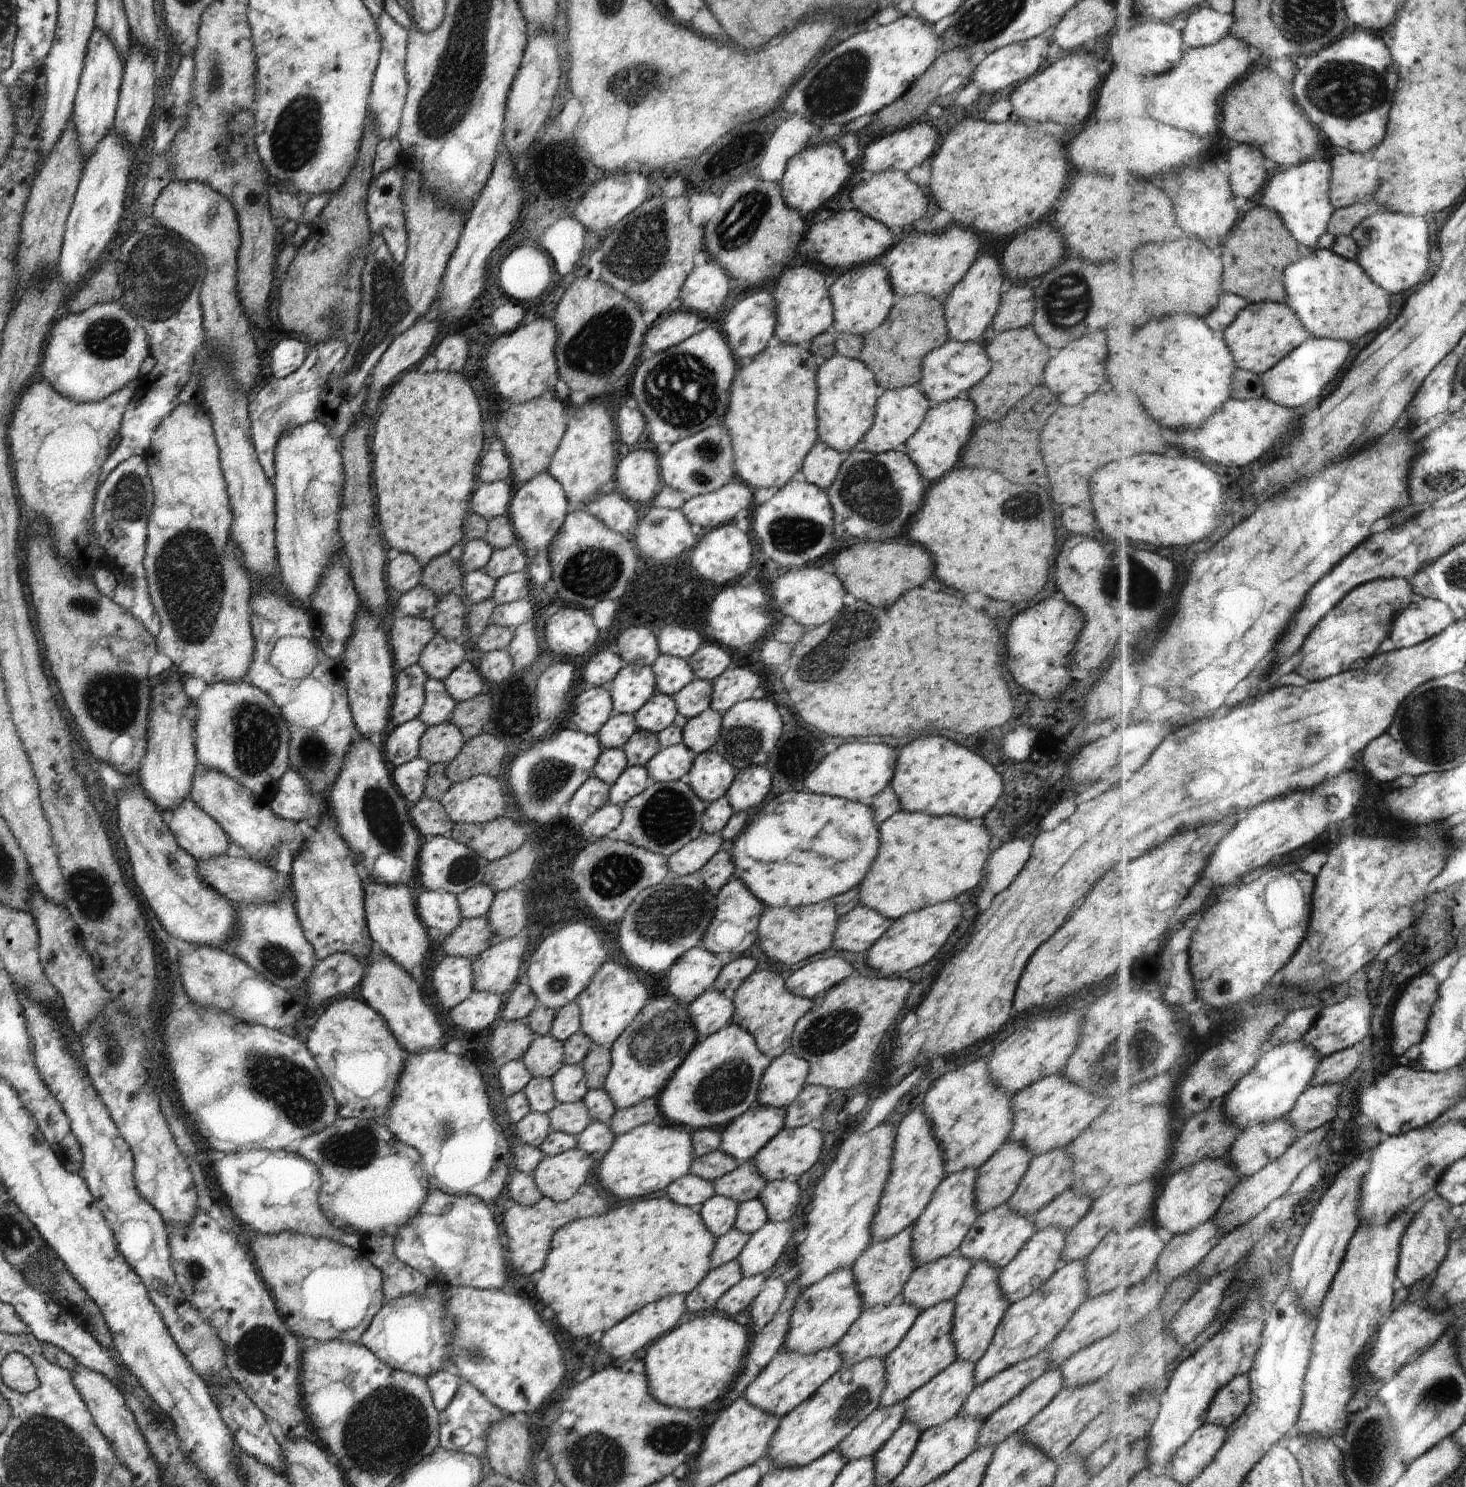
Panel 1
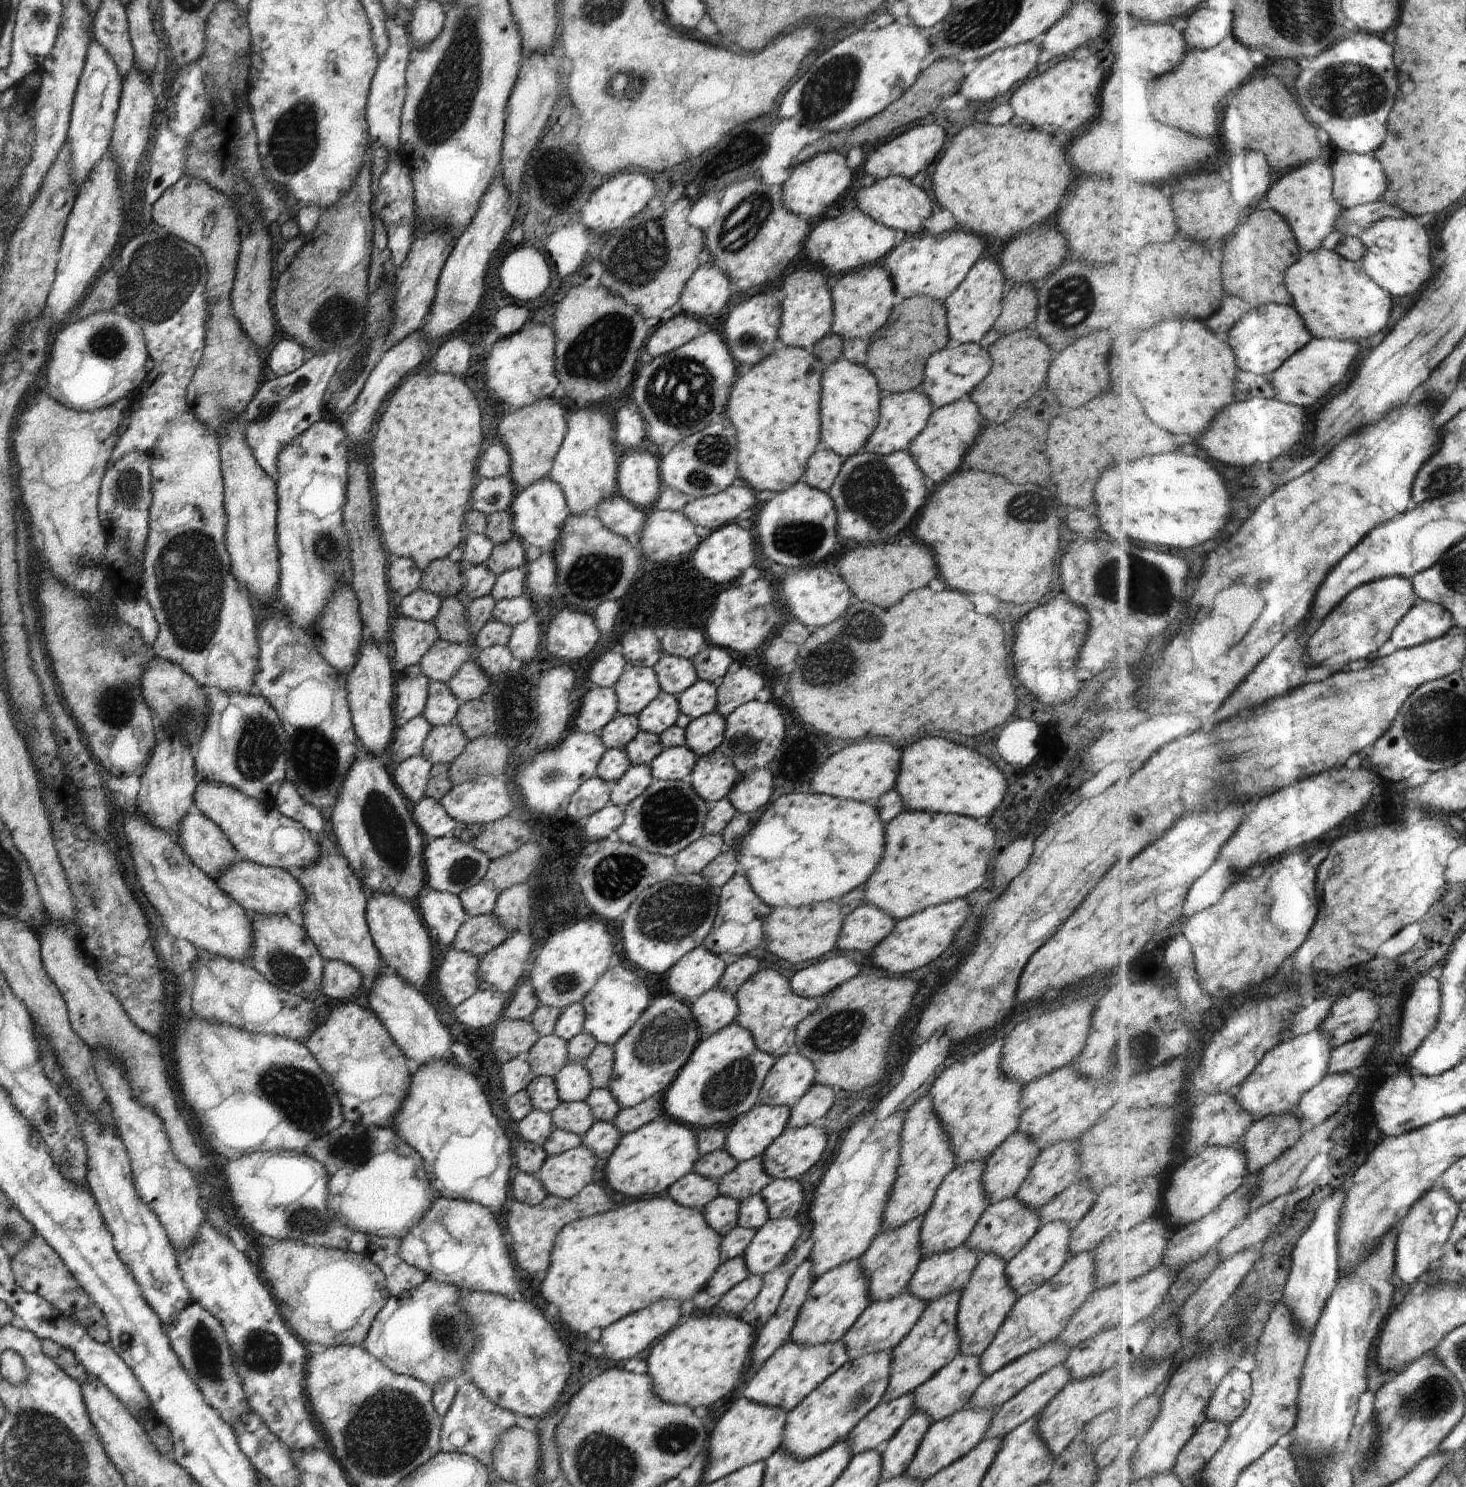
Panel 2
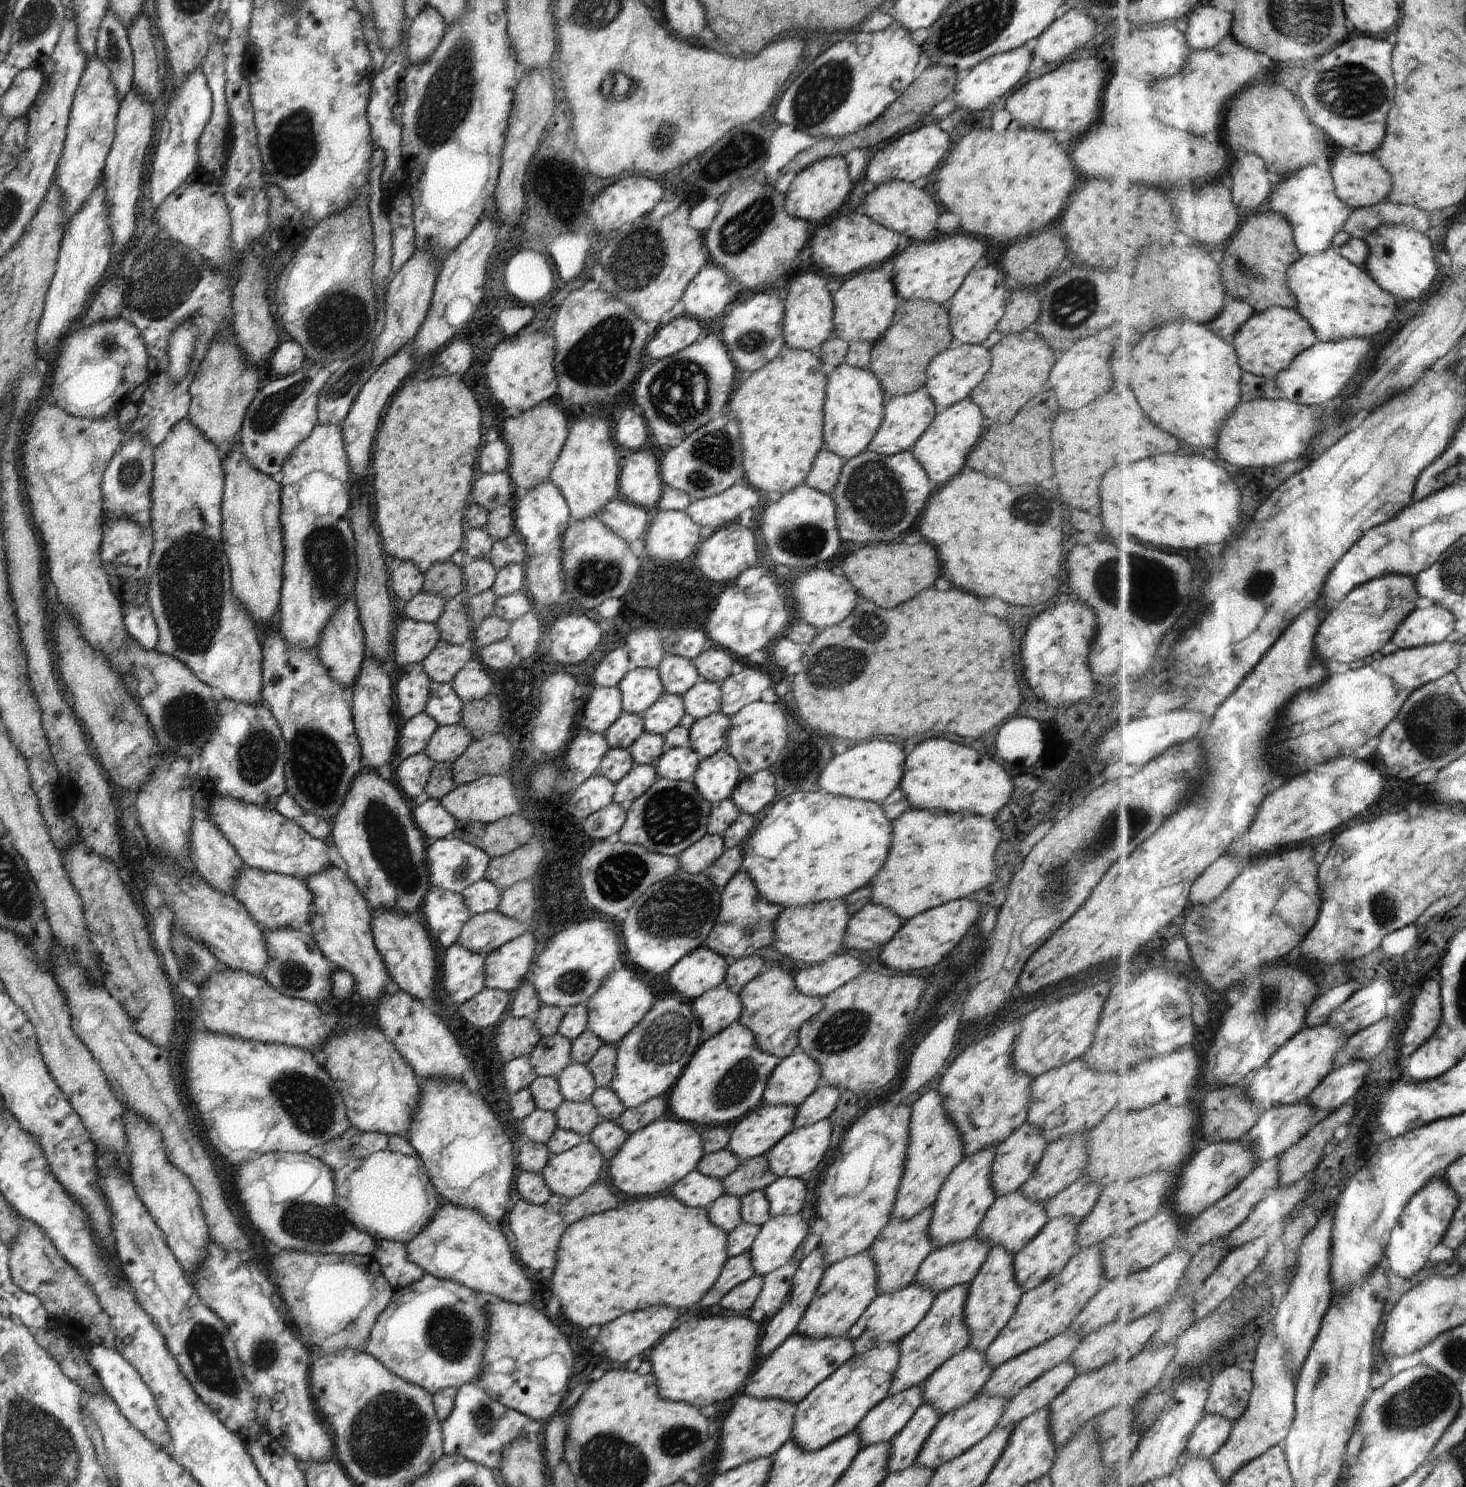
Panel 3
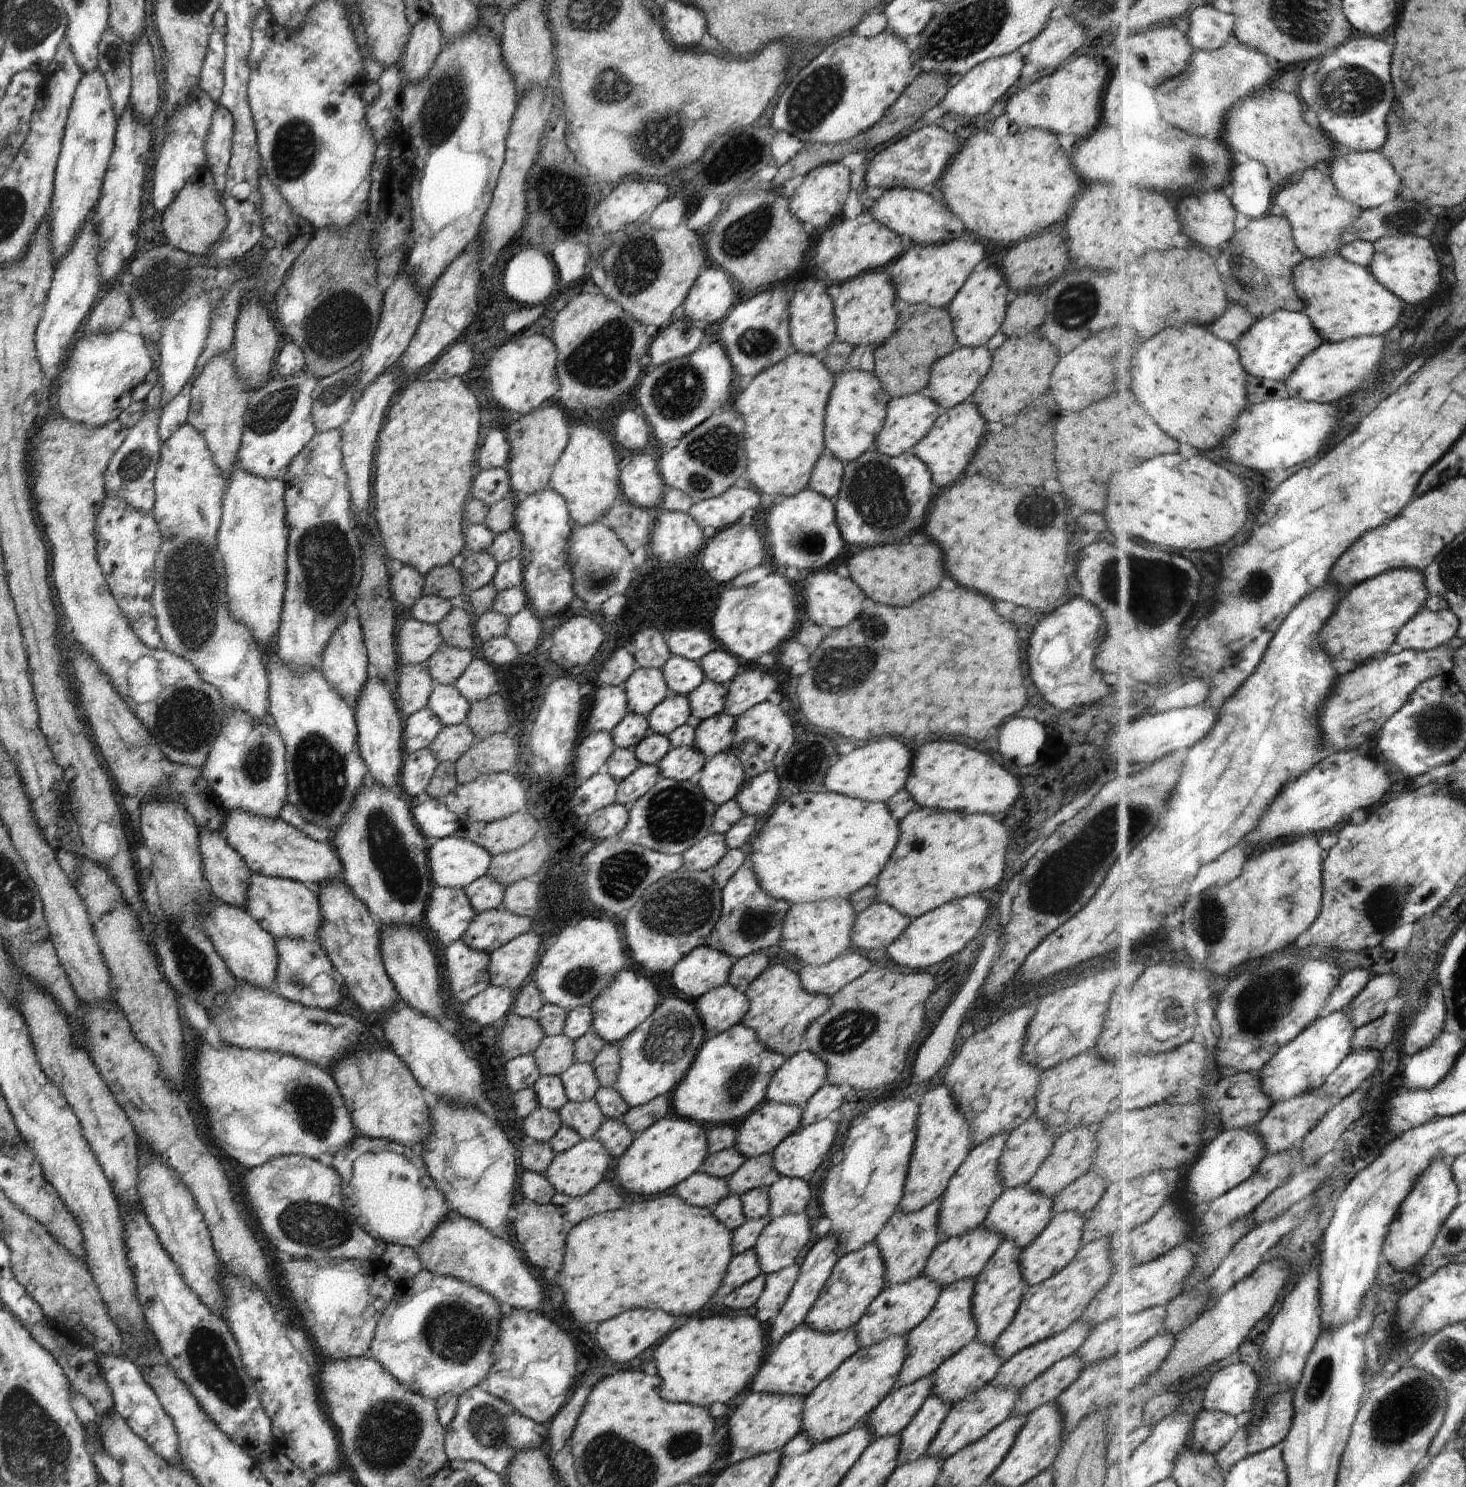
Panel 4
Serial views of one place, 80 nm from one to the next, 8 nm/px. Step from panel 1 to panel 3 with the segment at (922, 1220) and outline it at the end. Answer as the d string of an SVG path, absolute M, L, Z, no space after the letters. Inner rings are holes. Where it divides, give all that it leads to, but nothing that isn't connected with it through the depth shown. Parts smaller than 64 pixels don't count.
M995 1146L986 1147L964 1158L960 1164L956 1165L956 1168L952 1169L940 1187L927 1228L934 1250L952 1243L961 1243L974 1236L985 1212L997 1199L989 1181L990 1165L994 1160Z

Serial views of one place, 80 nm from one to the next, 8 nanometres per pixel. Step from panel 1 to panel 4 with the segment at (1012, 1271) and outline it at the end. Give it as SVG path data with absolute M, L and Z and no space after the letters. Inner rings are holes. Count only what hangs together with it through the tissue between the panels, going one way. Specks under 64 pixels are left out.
M1061 1212L1054 1214L1053 1220L1028 1246L1020 1251L1020 1274L1026 1282L1026 1286L1037 1285L1048 1277L1060 1272L1080 1250L1084 1223L1087 1221L1085 1214Z

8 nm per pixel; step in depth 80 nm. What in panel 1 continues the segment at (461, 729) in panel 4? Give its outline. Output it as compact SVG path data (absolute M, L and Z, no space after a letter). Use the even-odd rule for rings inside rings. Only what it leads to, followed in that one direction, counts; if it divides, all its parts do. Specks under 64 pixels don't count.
M451 721L429 726L419 738L418 757L431 765L447 764L458 756L466 738Z

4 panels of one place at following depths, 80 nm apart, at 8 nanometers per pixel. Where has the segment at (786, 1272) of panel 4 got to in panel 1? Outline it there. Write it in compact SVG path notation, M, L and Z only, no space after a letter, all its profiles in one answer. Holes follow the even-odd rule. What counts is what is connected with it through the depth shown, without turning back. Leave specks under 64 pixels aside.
M769 1277L766 1288L751 1302L748 1314L756 1326L766 1326L780 1308L788 1285L788 1277Z

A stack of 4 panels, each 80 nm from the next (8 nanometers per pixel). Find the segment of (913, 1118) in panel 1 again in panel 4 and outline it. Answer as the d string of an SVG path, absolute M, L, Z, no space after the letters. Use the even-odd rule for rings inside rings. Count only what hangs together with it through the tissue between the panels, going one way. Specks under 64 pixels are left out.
M940 1084L938 1088L926 1092L918 1106L916 1138L899 1204L899 1209L905 1213L919 1211L933 1200L940 1199L952 1175L972 1150L971 1129L946 1085Z

